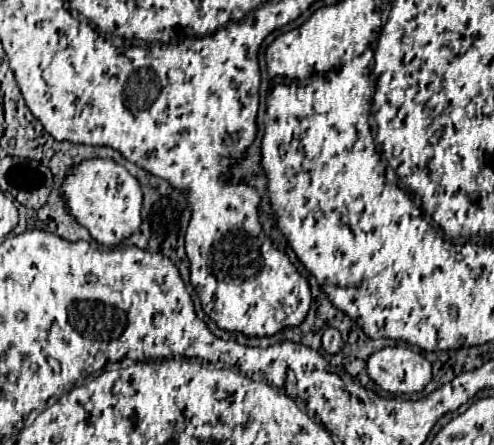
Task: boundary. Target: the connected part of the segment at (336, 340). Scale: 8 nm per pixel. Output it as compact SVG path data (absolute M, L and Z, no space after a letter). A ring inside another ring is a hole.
M335 328L325 330L325 334L323 334L323 346L325 346L326 352L337 354L342 350L343 344L339 330L335 330Z

